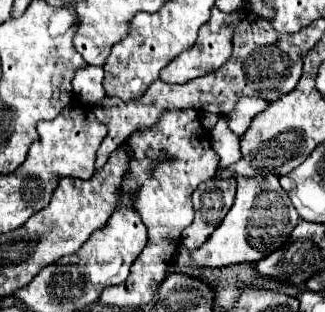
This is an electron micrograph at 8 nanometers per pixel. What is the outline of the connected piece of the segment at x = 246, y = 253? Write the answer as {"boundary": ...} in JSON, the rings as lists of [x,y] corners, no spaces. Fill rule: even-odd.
{"boundary":[[[268,175],[262,179],[256,177],[238,177],[238,191],[236,201],[220,227],[210,235],[210,239],[200,245],[194,251],[188,251],[184,247],[176,253],[176,265],[186,267],[228,267],[236,263],[256,263],[276,251],[286,239],[290,237],[290,231],[298,225],[300,215],[296,213],[290,197],[280,187],[276,175]]]}

